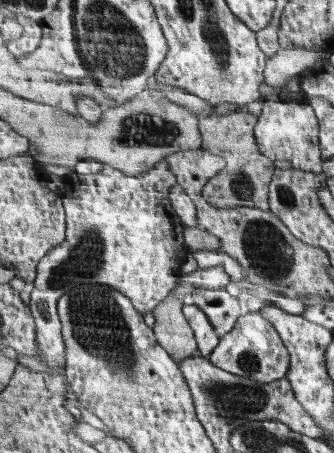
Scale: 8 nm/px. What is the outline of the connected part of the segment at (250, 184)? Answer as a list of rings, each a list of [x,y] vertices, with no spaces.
[[[243,112],[241,117],[234,116],[225,119],[214,115],[199,120],[202,148],[226,160],[226,168],[222,168],[220,174],[216,174],[212,180],[209,180],[203,190],[206,200],[216,207],[252,207],[265,211],[271,210],[269,186],[273,181],[276,166],[272,159],[260,151],[260,145],[255,137],[257,122],[258,117],[248,112]]]

